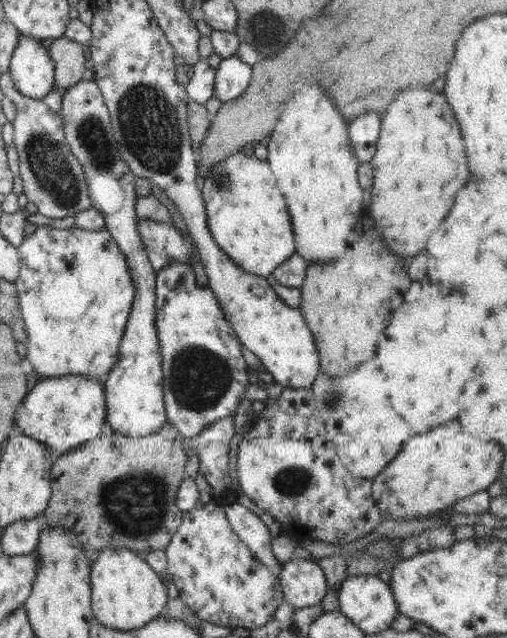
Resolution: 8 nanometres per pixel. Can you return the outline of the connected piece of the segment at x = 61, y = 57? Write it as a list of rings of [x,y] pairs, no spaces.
[[[61,37],[54,39],[47,51],[55,64],[56,88],[67,89],[82,78],[88,57],[80,43]]]

